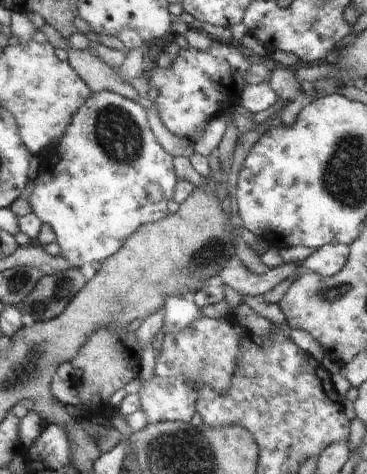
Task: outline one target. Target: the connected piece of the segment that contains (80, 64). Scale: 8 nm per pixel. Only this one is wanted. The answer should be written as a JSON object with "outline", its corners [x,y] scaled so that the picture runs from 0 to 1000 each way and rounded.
{"outline":[[[188,89],[180,105],[185,105],[180,108],[183,129],[191,131],[191,139],[248,184],[253,196],[272,194],[272,190],[300,190],[373,215],[379,198],[371,190],[251,110],[251,95],[234,105],[207,105],[191,97]]]}

